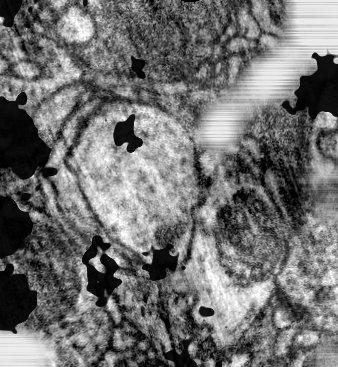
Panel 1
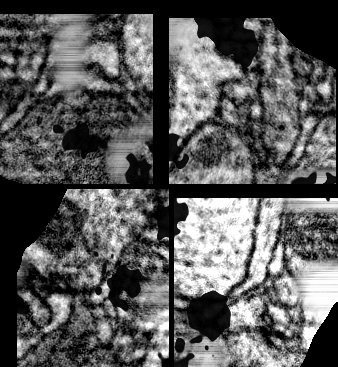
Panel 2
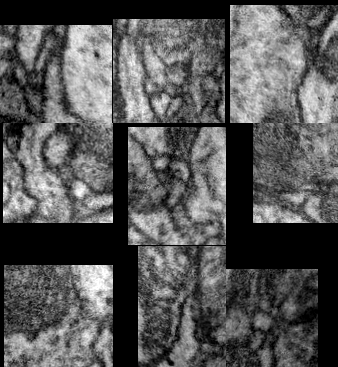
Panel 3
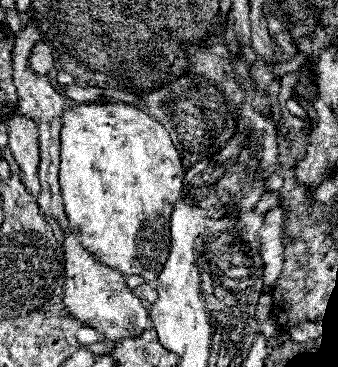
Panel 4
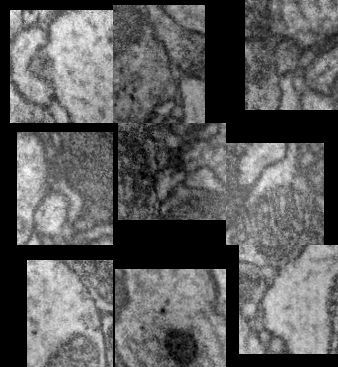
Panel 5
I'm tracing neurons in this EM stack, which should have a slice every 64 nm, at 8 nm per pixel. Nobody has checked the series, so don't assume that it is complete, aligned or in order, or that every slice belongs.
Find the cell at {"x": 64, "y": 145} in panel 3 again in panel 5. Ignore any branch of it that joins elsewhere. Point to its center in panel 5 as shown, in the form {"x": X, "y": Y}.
{"x": 50, "y": 217}

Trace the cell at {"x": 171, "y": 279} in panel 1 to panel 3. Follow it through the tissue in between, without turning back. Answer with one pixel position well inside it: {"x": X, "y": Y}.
{"x": 179, "y": 169}

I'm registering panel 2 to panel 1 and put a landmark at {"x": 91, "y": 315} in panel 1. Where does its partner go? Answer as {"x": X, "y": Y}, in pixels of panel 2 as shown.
{"x": 315, "y": 151}

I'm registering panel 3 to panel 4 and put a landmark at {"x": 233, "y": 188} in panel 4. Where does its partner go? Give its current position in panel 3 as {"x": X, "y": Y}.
{"x": 229, "y": 335}

